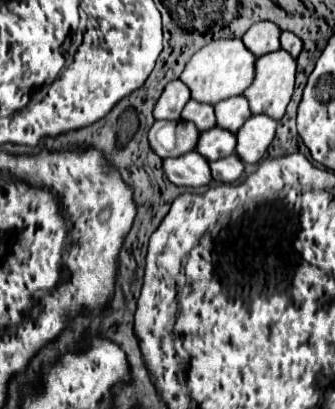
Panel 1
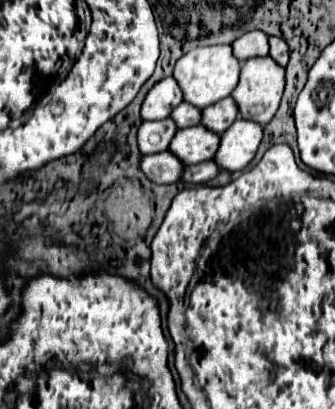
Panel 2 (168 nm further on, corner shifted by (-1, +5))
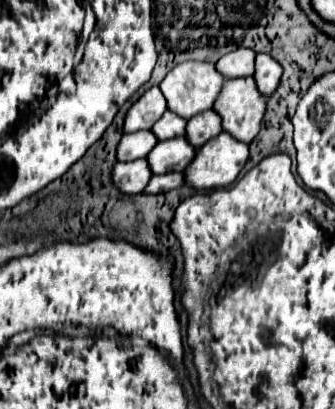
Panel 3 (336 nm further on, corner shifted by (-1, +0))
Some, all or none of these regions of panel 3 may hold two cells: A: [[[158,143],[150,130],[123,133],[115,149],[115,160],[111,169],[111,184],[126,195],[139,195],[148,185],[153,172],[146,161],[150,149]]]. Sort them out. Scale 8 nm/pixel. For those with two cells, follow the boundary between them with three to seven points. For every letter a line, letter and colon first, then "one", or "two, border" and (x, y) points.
A: two, border (145, 159), (141, 157), (132, 161), (117, 162)

